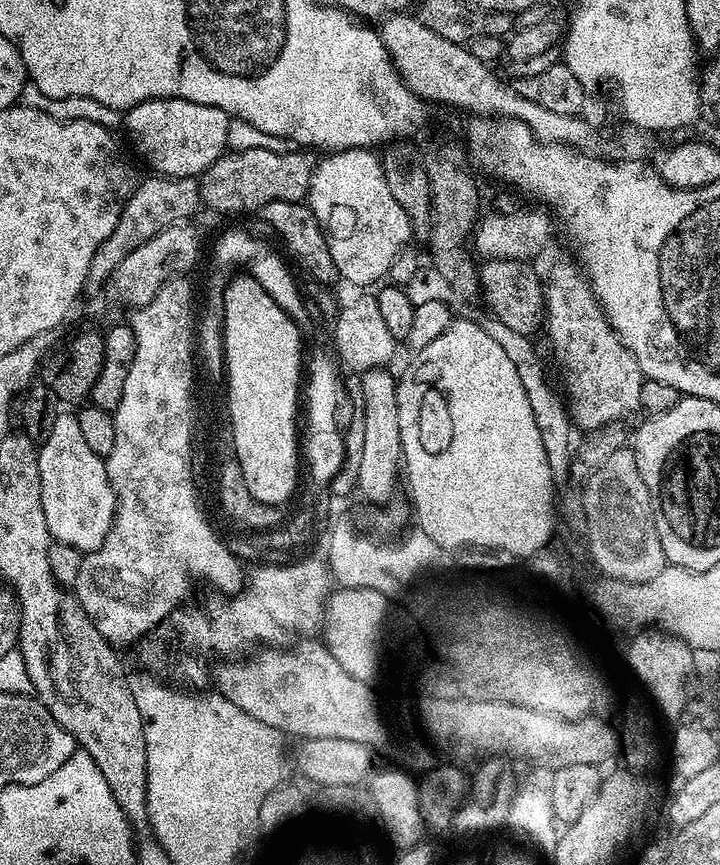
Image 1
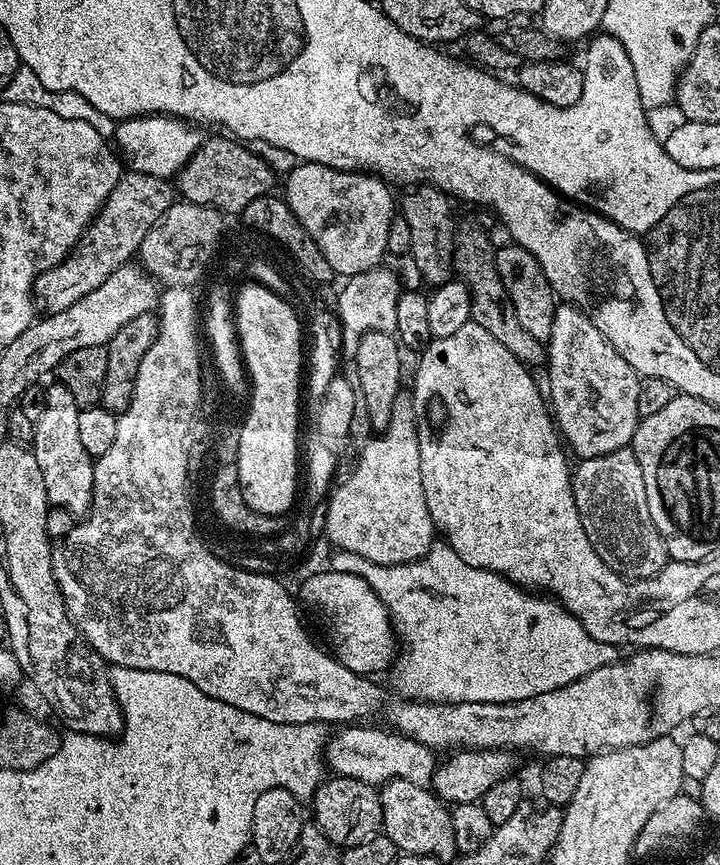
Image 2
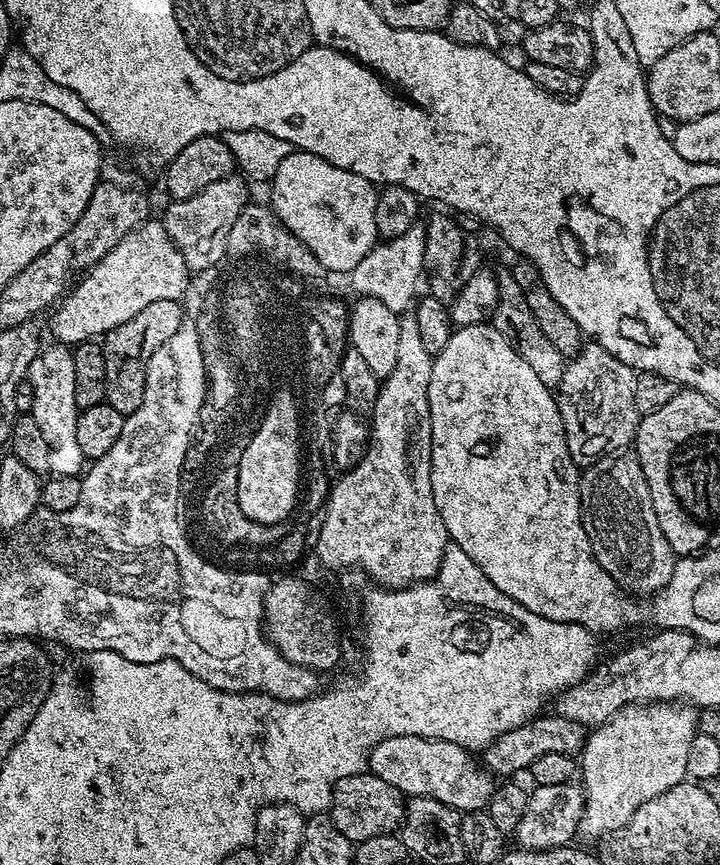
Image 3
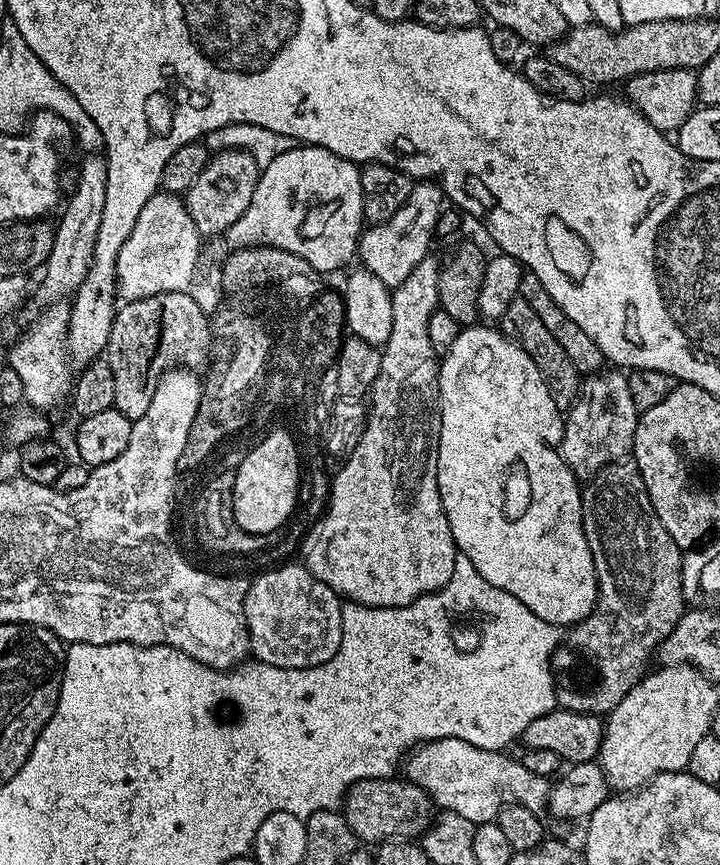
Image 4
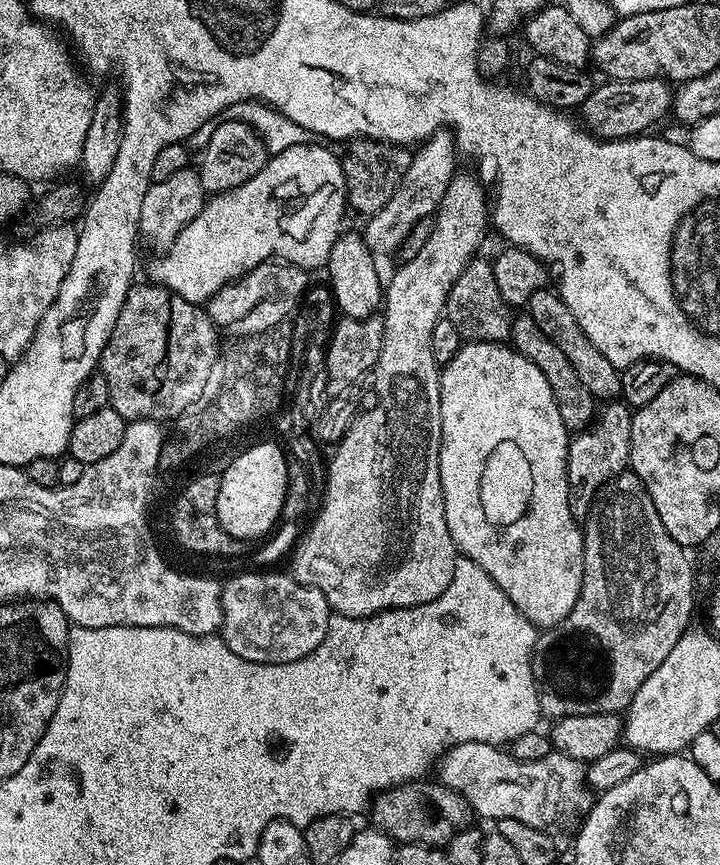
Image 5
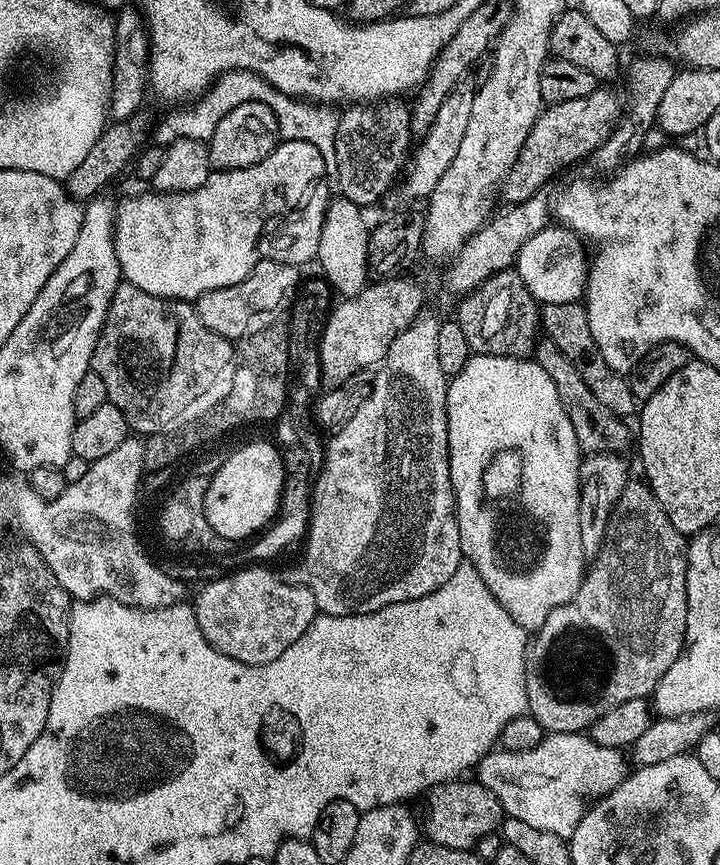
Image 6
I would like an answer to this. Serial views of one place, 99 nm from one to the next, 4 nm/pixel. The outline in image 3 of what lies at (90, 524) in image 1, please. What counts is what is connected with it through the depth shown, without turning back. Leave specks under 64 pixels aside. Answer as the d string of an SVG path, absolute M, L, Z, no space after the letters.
M68 346L45 347L29 366L26 381L33 387L30 414L38 422L38 430L46 437L50 450L50 473L54 476L80 476L86 461L78 447L80 409L74 402L74 358Z

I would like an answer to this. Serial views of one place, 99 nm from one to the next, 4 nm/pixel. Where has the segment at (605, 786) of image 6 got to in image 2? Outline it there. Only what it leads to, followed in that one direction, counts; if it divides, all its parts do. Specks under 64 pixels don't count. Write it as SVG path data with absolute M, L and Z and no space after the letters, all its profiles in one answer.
M344 726L331 737L326 745L326 764L335 775L354 778L358 782L383 786L389 780L405 780L425 786L431 785L438 763L433 749L422 742L401 736L395 730L383 732L368 726Z

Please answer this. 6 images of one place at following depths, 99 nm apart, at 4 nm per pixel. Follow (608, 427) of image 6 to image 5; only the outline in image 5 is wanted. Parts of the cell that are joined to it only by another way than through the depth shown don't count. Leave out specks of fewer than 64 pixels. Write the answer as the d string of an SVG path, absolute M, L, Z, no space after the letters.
M530 314L523 315L517 315L512 321L511 343L516 351L530 358L530 362L534 362L534 366L538 366L542 374L546 374L546 382L550 382L550 390L558 406L558 414L562 414L562 422L568 427L569 433L581 432L592 423L598 411L598 401L590 394L590 390L586 390L586 386L582 386L582 378L578 378L578 370L574 370L566 354L558 350L558 342L554 342L550 334L544 333Z

